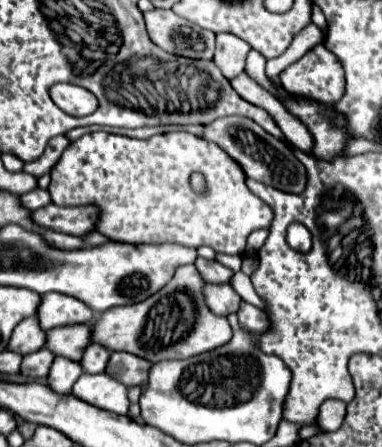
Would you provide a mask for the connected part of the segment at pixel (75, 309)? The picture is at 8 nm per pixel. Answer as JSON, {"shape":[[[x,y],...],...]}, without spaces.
{"shape":[[[45,293],[41,307],[37,309],[39,323],[45,331],[61,325],[89,323],[95,319],[95,313],[79,299],[63,293]]]}

